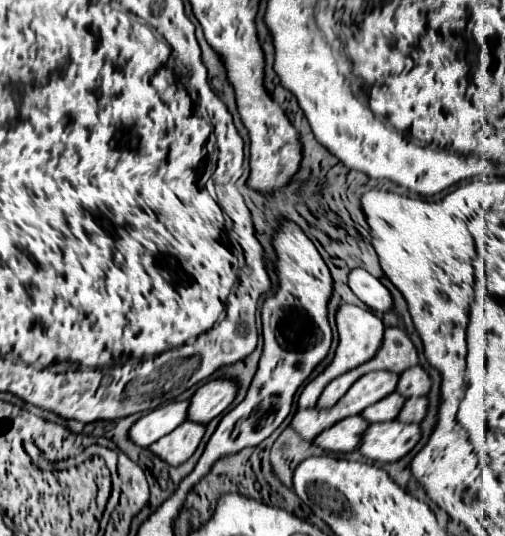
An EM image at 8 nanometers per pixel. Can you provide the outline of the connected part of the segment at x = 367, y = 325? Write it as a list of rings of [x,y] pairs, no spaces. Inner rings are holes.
[[[342,304],[336,312],[336,326],[336,354],[350,354],[350,358],[370,360],[378,352],[384,336],[384,324],[370,310]]]

